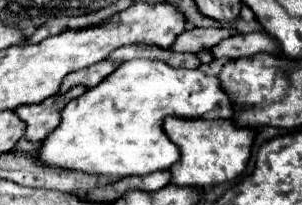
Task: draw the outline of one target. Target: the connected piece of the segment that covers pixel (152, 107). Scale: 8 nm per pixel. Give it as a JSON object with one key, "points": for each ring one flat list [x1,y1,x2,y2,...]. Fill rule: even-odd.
{"points":[[129,60,113,70,95,88,89,88,79,98,73,98,61,112,61,124,43,140,39,148,39,162,53,168,77,170,97,176,133,176,167,170,179,158,177,146,163,132,163,118,230,119,233,106,229,96,219,90,217,76,207,76,199,70,169,68,161,60]]}

